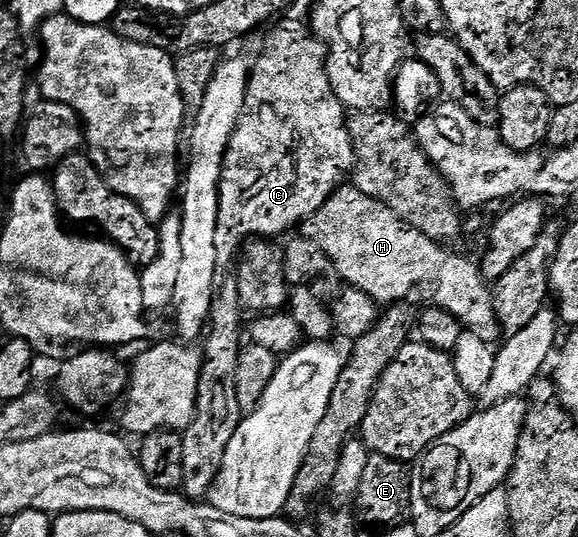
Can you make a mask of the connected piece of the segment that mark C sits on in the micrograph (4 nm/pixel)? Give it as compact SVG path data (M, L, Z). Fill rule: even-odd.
M278 20L276 24L277 26L274 27L273 30L270 31L269 34L265 37L265 45L269 49L273 49L269 53L270 61L269 65L273 68L273 101L256 101L253 98L253 95L246 96L245 105L241 108L241 117L237 120L237 126L235 127L233 134L231 135L231 139L229 140L229 146L227 147L227 151L225 152L225 166L221 169L221 182L219 183L219 213L217 215L217 226L215 227L215 283L213 284L213 298L211 299L211 307L209 311L209 318L207 320L207 332L204 334L203 342L205 341L205 345L203 344L203 356L201 359L201 374L199 375L199 387L197 388L197 402L195 403L195 415L191 419L191 423L188 427L181 433L181 438L183 439L183 483L181 484L181 489L183 490L186 497L190 499L205 499L208 498L209 491L212 488L213 484L216 483L216 476L219 475L220 471L220 464L223 463L223 455L227 449L227 443L231 439L232 435L235 434L235 429L239 427L242 418L243 418L243 410L239 407L239 399L235 399L235 367L239 367L239 355L241 354L241 350L243 348L243 321L241 325L241 313L243 314L243 306L241 304L241 300L239 299L239 283L237 282L237 263L239 260L239 254L243 248L243 243L250 240L250 239L277 239L277 236L280 233L288 234L290 231L288 229L293 229L300 226L306 218L310 217L312 213L315 211L319 211L319 207L323 207L323 203L327 203L327 199L329 196L332 195L337 188L350 176L352 167L353 167L353 144L351 143L351 139L349 138L349 130L347 128L347 110L344 105L339 103L339 99L333 94L333 88L329 83L329 76L327 75L327 71L325 70L325 46L321 44L321 41L318 40L317 37L313 36L312 28L308 24L305 25L301 21L281 21Z

